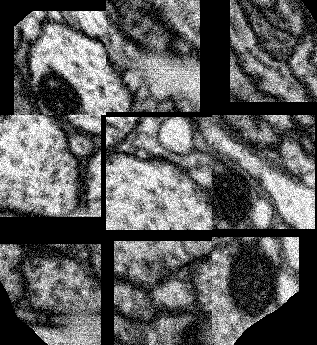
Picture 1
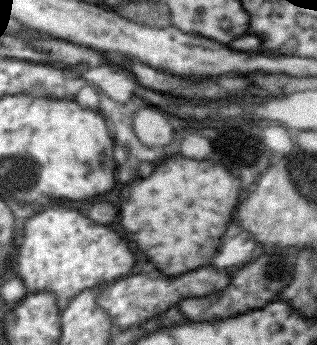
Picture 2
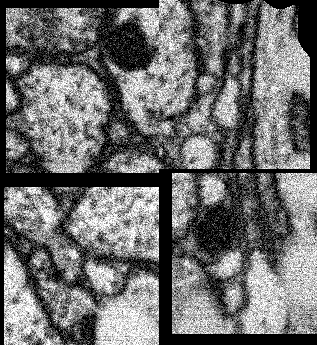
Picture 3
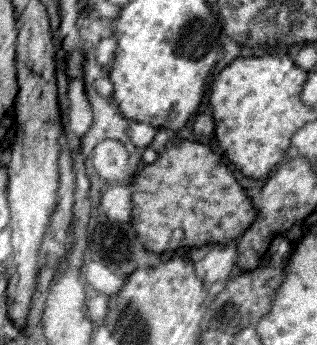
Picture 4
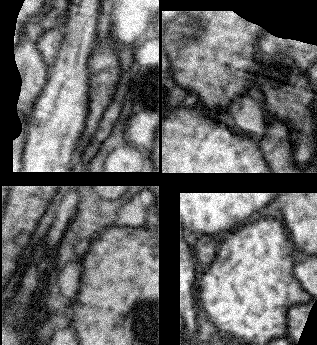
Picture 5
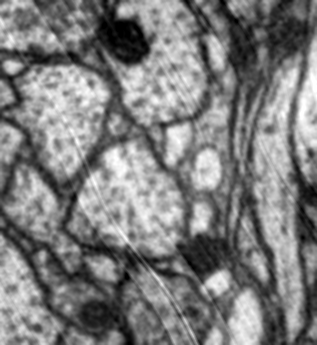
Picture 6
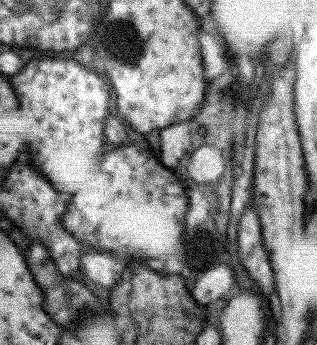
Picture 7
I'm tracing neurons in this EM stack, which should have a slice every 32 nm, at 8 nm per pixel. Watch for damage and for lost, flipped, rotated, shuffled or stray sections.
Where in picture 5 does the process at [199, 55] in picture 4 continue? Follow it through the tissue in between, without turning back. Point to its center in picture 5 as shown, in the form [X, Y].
[125, 307]

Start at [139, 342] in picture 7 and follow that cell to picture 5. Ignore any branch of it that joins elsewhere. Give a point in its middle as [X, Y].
[211, 46]

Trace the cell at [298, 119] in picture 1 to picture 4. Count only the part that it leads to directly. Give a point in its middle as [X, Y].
[0, 248]

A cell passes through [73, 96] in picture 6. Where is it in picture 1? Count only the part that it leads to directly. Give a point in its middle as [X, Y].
[29, 164]

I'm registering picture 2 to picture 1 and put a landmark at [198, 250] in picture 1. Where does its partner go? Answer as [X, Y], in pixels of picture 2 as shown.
[226, 204]

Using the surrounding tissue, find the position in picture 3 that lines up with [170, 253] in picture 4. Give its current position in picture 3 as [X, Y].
[150, 267]

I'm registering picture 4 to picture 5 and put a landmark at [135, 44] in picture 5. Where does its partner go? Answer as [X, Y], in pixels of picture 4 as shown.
[80, 280]

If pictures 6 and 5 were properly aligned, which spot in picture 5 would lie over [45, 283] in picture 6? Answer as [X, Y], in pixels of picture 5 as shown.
[309, 118]

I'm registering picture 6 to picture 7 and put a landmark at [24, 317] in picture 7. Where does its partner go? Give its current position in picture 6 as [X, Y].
[25, 311]

